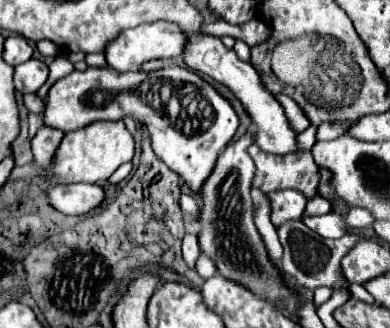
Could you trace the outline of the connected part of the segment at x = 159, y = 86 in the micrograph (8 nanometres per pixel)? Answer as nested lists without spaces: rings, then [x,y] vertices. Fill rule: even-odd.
[[[177,64],[165,66],[155,72],[125,72],[125,74],[115,72],[111,68],[87,68],[85,72],[73,70],[71,74],[67,74],[65,78],[57,80],[51,86],[45,102],[43,122],[45,126],[55,126],[57,130],[71,132],[97,120],[123,120],[125,116],[131,116],[133,120],[147,126],[155,154],[173,172],[177,172],[183,178],[183,182],[197,198],[199,198],[199,188],[203,188],[203,182],[211,176],[219,152],[233,140],[239,128],[239,116],[231,106],[231,102],[225,96],[221,96],[211,84],[199,78],[197,72]]]

